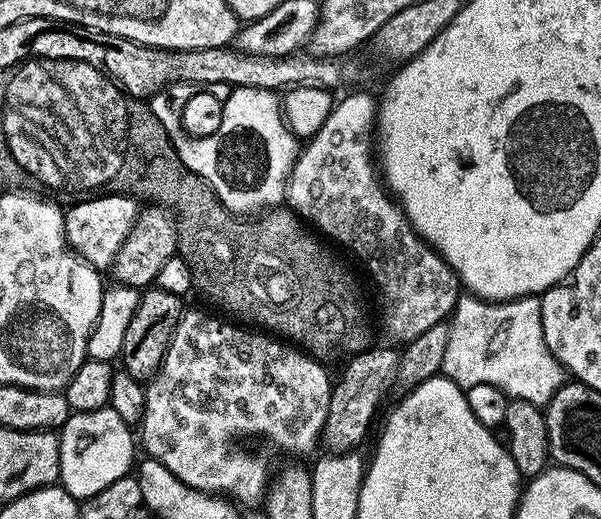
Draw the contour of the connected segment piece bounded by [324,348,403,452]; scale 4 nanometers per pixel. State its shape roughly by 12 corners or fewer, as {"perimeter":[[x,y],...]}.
{"perimeter":[[403,355],[356,357],[333,389],[325,443],[354,450],[399,383]]}

